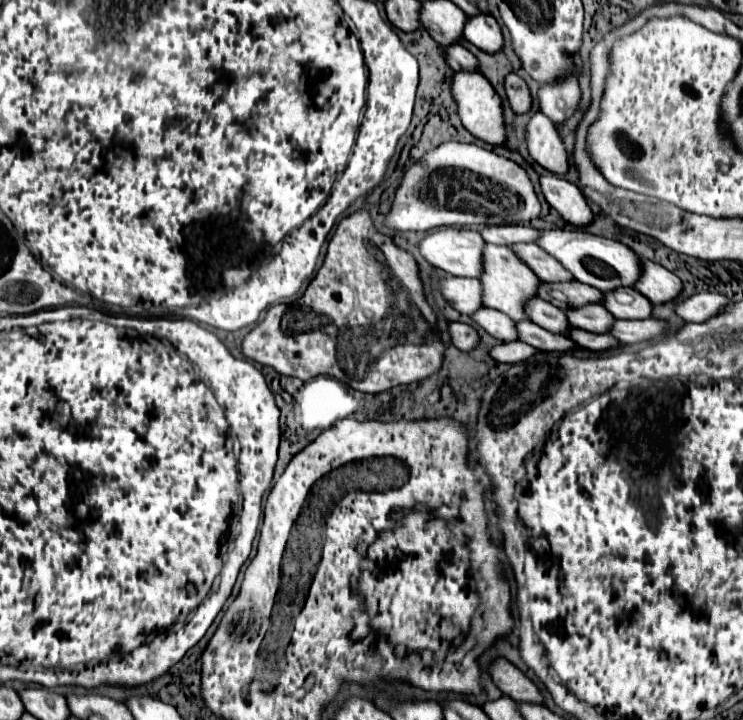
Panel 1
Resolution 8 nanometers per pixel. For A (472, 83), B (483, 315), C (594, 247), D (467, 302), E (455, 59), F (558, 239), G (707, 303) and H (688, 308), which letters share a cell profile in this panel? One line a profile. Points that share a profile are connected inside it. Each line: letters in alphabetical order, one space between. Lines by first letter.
A
B
C F
D
E
G H

